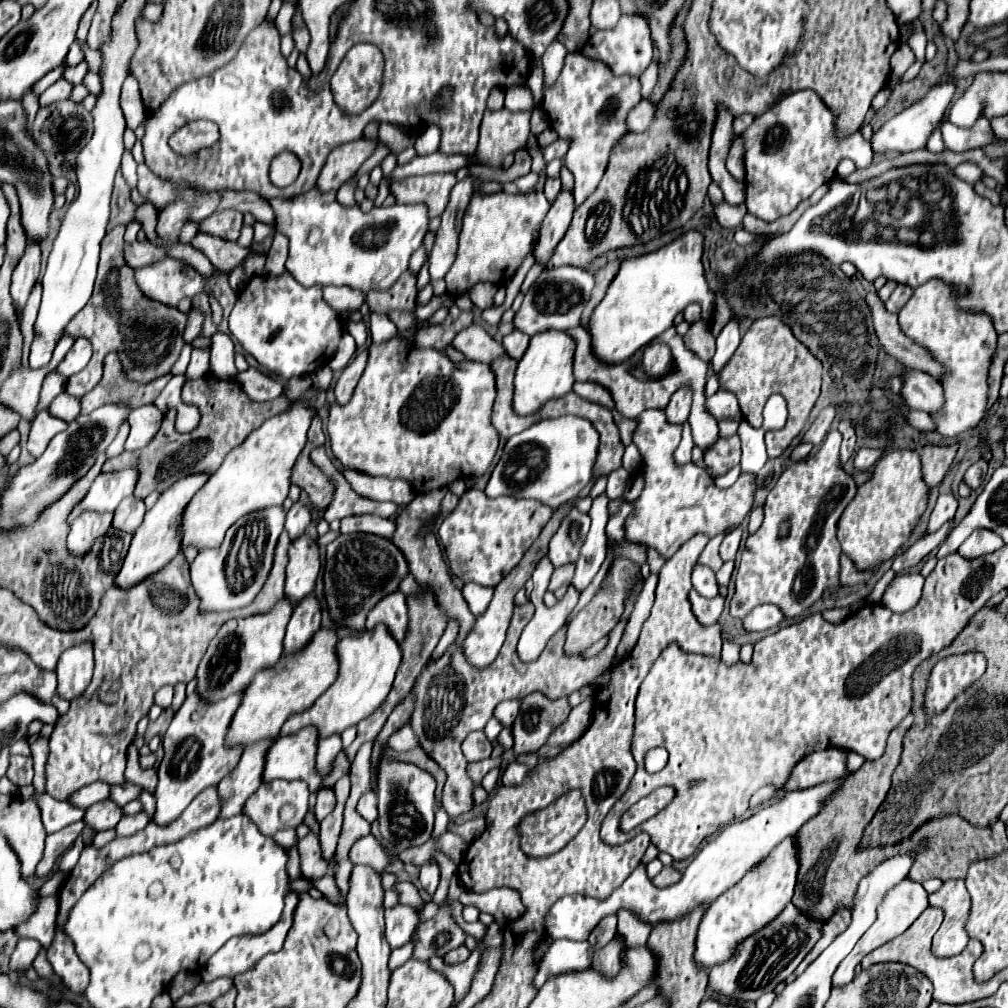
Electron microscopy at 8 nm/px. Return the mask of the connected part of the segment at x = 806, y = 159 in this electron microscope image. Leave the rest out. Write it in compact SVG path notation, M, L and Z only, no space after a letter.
M801 90L781 98L743 132L747 170L745 206L751 216L765 222L787 216L801 200L807 200L819 186L835 176L843 158L851 158L857 169L873 162L873 148L861 132L853 132L849 138L837 138L833 120L833 112L813 90Z

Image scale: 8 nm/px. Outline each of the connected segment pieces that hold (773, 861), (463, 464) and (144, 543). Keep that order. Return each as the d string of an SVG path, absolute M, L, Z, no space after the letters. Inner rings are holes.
M795 836L785 838L761 864L749 870L741 878L741 882L737 882L733 888L729 888L715 902L709 904L697 932L695 960L701 966L711 968L717 962L725 962L727 958L731 958L731 954L735 952L735 946L743 938L747 938L747 934L755 934L755 930L761 930L763 926L767 926L767 922L771 922L771 918L777 918L779 912L791 902L797 870L799 870L795 840L797 840Z
M395 336L383 344L369 346L365 372L347 406L333 406L327 434L333 456L343 464L367 476L403 478L415 492L443 488L459 478L479 478L493 462L499 436L491 426L491 408L495 400L495 376L489 364L461 362L453 366L445 352L425 350Z
M203 472L203 474L191 474L191 476L175 482L169 490L165 490L159 496L157 504L151 510L147 510L143 524L137 528L137 532L133 536L133 542L131 542L129 554L123 562L123 568L115 578L117 586L123 586L123 588L135 586L135 582L141 582L143 578L159 572L167 562L171 562L181 552L183 512L185 512L187 504L191 502L191 498L197 494L197 490L207 482L207 478L209 478L209 474Z

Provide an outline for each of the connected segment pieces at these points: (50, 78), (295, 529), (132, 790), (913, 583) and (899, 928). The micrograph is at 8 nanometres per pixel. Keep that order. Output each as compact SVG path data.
M59 66L59 68L51 70L49 74L45 74L45 76L43 76L43 78L41 78L41 80L39 80L35 86L33 86L33 90L35 90L37 94L41 94L43 90L47 90L51 84L55 84L55 82L57 82L57 80L63 76L63 72L61 72L61 70L63 70L63 66Z
M295 502L291 506L291 510L287 512L287 522L285 522L285 530L289 532L291 538L297 538L299 534L305 532L305 528L311 522L311 508L305 502Z
M123 782L123 786L111 786L111 800L119 806L125 806L127 802L133 802L141 796L143 788L141 786L135 786L135 784L129 784L129 782Z
M919 572L897 574L889 584L889 588L885 590L881 604L893 612L907 612L919 602L921 588L923 588L923 576Z
M905 878L905 880L899 882L893 890L889 890L889 892L885 894L883 902L877 906L877 920L875 920L873 926L861 936L861 940L857 942L857 946L851 950L851 954L839 964L837 972L833 974L833 984L837 986L837 984L847 984L847 982L851 982L853 976L855 976L855 968L859 966L859 962L861 962L871 950L875 950L875 948L879 948L879 946L891 942L891 940L897 938L899 934L903 934L903 932L919 918L919 914L921 914L925 908L927 908L927 892L925 892L925 888L923 888L921 884L915 884L913 880Z

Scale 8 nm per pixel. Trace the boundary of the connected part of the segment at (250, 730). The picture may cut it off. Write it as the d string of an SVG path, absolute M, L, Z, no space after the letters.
M321 628L311 642L297 654L283 654L273 666L263 668L245 690L243 704L235 712L227 742L239 742L243 746L261 738L275 738L283 722L295 714L307 710L327 690L339 672L339 658L335 646L339 642L337 630Z

